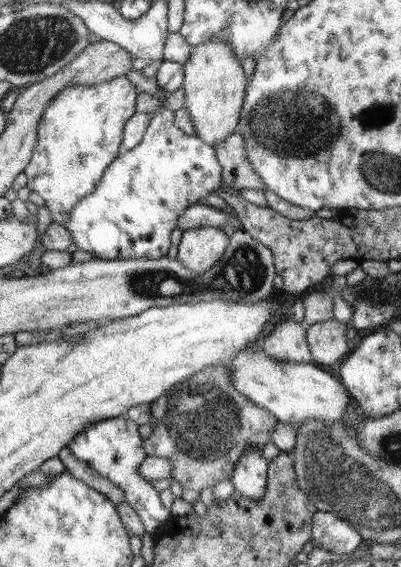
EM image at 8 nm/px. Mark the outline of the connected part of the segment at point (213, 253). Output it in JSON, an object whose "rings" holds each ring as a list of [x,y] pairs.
{"rings":[[[201,226],[184,230],[176,258],[194,274],[205,273],[223,254],[230,238],[223,229]]]}

